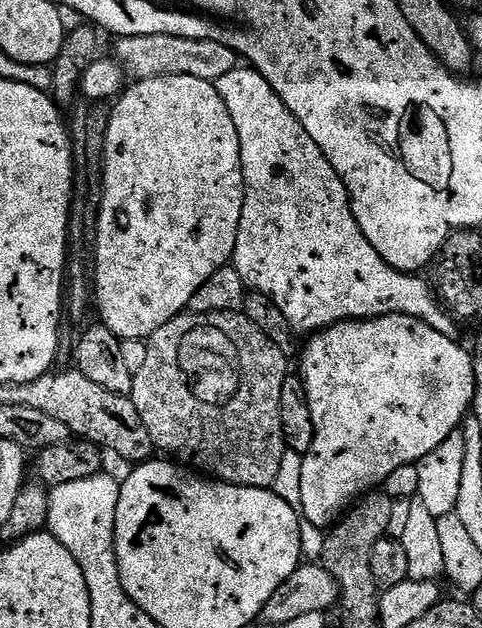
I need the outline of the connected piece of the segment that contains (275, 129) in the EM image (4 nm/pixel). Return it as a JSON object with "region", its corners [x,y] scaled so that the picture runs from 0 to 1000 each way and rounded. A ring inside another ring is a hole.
{"region":[[[494,104],[477,116],[465,118],[454,131],[461,135],[452,137],[452,154],[461,154],[469,174],[477,174],[477,186],[485,186],[485,205],[494,205],[494,225],[498,226],[506,325],[502,326],[502,352],[494,358],[494,384],[485,390],[477,419],[490,427],[490,433],[502,441],[506,452],[525,463],[539,463],[548,470],[556,470],[560,479],[568,479],[568,486],[577,486],[577,492],[585,492],[585,505],[593,505],[593,511],[602,511],[602,518],[616,529],[654,530],[670,527],[674,521],[689,521],[695,514],[718,514],[724,508],[782,508],[786,502],[849,502],[909,524],[909,530],[944,535],[948,516],[927,494],[917,492],[898,459],[886,449],[880,452],[871,446],[869,436],[817,428],[788,408],[784,396],[776,396],[776,390],[768,390],[768,384],[759,384],[730,338],[730,323],[722,317],[722,303],[716,301],[712,288],[685,263],[685,256],[676,256],[668,237],[660,237],[660,231],[651,231],[651,225],[643,225],[643,212],[635,212],[635,205],[627,205],[618,186],[610,186],[610,180],[602,180],[602,174],[593,174],[585,154],[577,154],[577,148],[568,148],[560,129],[552,129],[552,123],[544,123],[539,113],[523,111],[521,105]]]}

